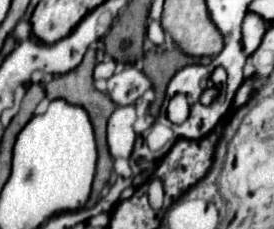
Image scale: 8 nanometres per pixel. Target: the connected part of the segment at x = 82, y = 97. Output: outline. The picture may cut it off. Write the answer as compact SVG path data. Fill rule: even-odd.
M89 46L83 62L71 70L69 74L61 74L61 76L53 76L51 82L45 84L45 92L47 92L47 98L49 100L55 100L55 98L65 98L69 104L79 104L81 108L85 108L87 112L93 112L95 108L101 108L101 114L99 116L93 116L93 128L95 128L95 140L97 140L97 152L99 152L99 158L97 158L97 176L103 180L103 184L109 180L109 174L113 170L113 160L109 156L109 150L107 150L107 138L105 138L105 128L107 128L107 120L111 116L111 112L115 110L115 104L113 100L105 94L105 92L99 92L95 90L93 86L93 68L95 68L97 60L95 60L95 46Z

